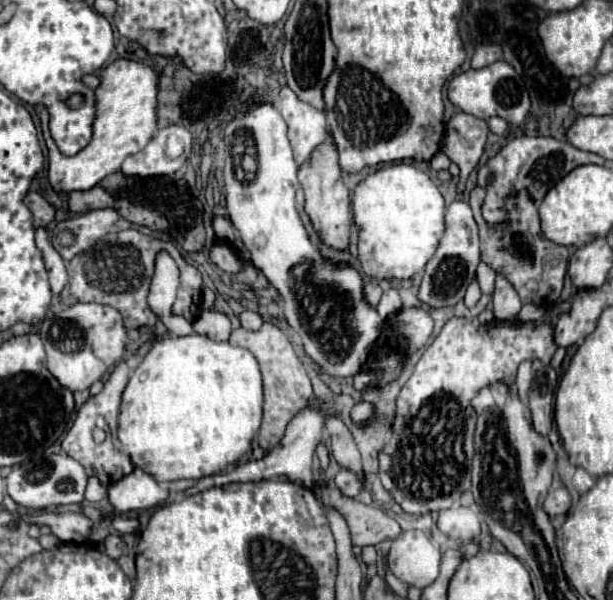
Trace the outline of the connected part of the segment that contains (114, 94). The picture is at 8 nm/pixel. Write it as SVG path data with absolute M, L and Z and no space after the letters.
M118 58L102 74L102 84L96 88L96 122L94 136L86 148L76 156L64 156L56 148L44 118L44 140L48 146L48 180L56 192L90 190L102 178L120 170L120 164L128 154L142 150L156 132L156 108L158 108L158 72L142 62Z

